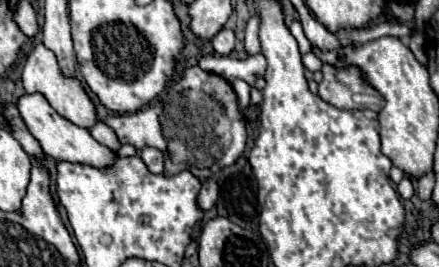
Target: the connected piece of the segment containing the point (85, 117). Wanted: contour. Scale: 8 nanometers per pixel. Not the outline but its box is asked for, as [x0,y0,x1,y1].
[22,43,96,127]

